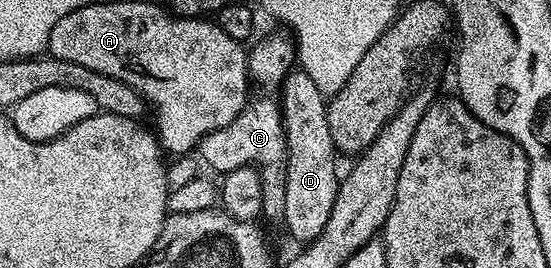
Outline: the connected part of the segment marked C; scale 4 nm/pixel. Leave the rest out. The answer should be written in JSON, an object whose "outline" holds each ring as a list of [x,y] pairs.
{"outline":[[[278,33],[263,43],[251,46],[247,54],[247,69],[252,92],[247,96],[245,108],[228,125],[202,137],[196,148],[199,160],[214,169],[218,175],[247,166],[259,167],[262,176],[261,191],[266,190],[266,187],[282,191],[283,206],[287,192],[287,141],[286,131],[283,129],[281,102],[278,98],[281,85],[295,61],[296,45],[287,34],[284,36]]]}

